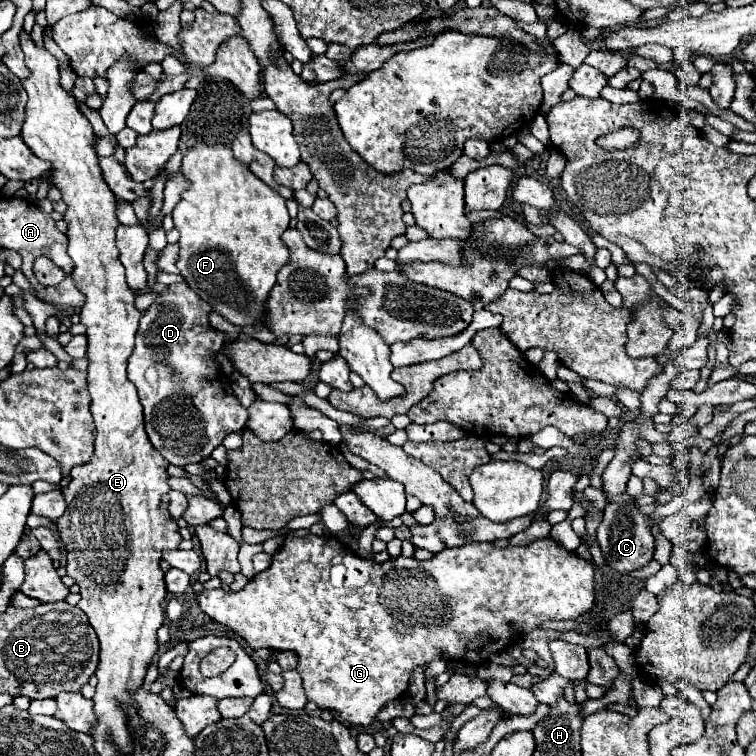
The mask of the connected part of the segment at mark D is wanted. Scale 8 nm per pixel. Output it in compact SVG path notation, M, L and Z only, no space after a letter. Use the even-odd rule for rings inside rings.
M186 282L168 286L142 314L136 332L136 346L128 360L128 378L138 388L144 406L146 434L152 446L174 466L188 466L210 458L212 450L220 446L228 434L244 430L248 422L248 410L234 396L230 380L226 380L214 364L214 356L222 350L226 334L210 326L210 312L210 304L204 302Z

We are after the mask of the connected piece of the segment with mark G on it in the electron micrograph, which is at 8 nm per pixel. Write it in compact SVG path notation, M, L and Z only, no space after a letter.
M306 534L304 538L288 536L284 540L282 548L272 558L274 558L272 566L268 570L264 570L262 574L254 576L244 590L240 590L240 592L224 592L222 588L204 590L202 594L196 596L198 606L206 616L210 616L210 620L232 628L242 640L248 642L250 648L268 648L268 650L272 648L276 652L278 650L296 652L298 654L298 672L304 680L306 698L322 710L338 712L342 716L342 720L348 722L350 726L370 726L374 722L374 716L380 712L380 708L386 702L400 698L406 692L408 680L412 678L412 672L416 666L428 664L434 658L482 664L484 660L490 658L492 652L510 648L522 632L534 630L534 628L538 628L538 624L542 624L546 620L576 620L580 614L588 612L594 604L594 568L592 568L592 564L578 558L574 552L568 552L558 542L554 542L550 536L536 540L532 544L526 544L526 546L506 546L506 548L496 548L494 544L488 544L488 542L484 542L484 544L472 542L472 544L460 546L460 548L442 550L432 560L416 560L416 558L400 556L396 560L378 564L374 560L364 560L364 558L354 556L354 552L344 548L336 536Z

